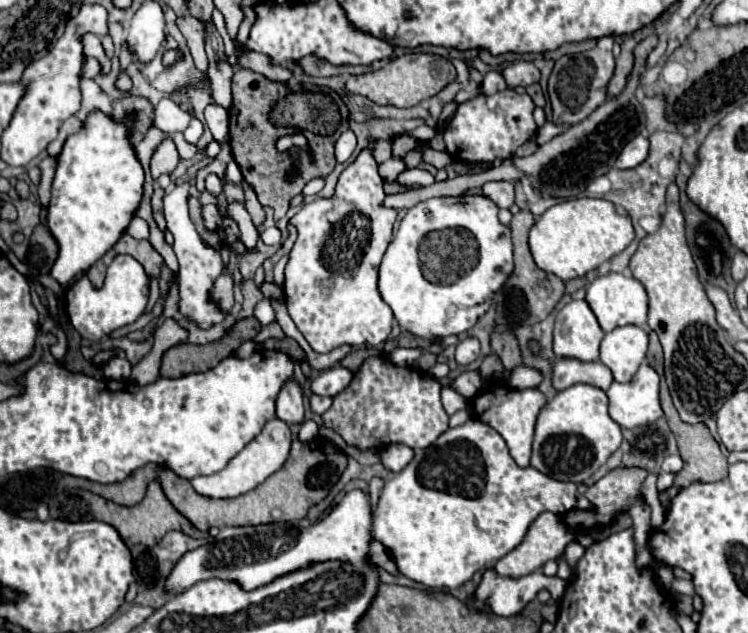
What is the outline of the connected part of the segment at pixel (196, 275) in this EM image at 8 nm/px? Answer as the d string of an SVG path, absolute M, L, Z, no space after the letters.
M188 184L178 186L170 194L164 196L164 216L166 216L166 229L173 234L172 248L180 262L177 275L178 288L180 288L180 312L184 316L188 316L190 320L198 322L202 328L222 322L224 312L220 312L212 302L208 302L208 290L210 290L212 282L222 274L224 266L220 260L220 252L208 248L200 240L200 236L188 216Z

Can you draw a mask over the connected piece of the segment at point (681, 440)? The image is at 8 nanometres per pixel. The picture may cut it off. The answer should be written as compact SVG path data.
M660 380L660 400L662 400L662 410L664 410L664 416L668 420L668 426L670 430L674 430L674 436L678 440L678 450L680 450L680 456L684 460L684 468L676 474L676 480L672 484L672 488L666 492L666 494L674 494L678 488L684 488L696 480L702 480L702 482L716 482L716 480L722 480L728 472L728 462L726 462L726 456L720 452L720 446L718 442L712 438L710 430L706 424L686 424L680 420L672 400L670 400L670 394L668 394L668 388L666 388L666 382Z

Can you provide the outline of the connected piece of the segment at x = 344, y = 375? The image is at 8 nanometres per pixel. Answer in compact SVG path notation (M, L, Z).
M334 366L320 372L316 378L312 378L310 390L312 394L318 394L318 396L334 396L340 390L344 390L350 380L352 380L352 372L348 368Z

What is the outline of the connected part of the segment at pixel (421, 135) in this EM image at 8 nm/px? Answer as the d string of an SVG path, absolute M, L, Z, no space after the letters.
M422 124L422 126L418 126L418 128L410 130L410 132L404 132L404 134L410 136L410 138L416 138L416 140L420 140L420 142L430 142L430 140L434 138L434 128Z

